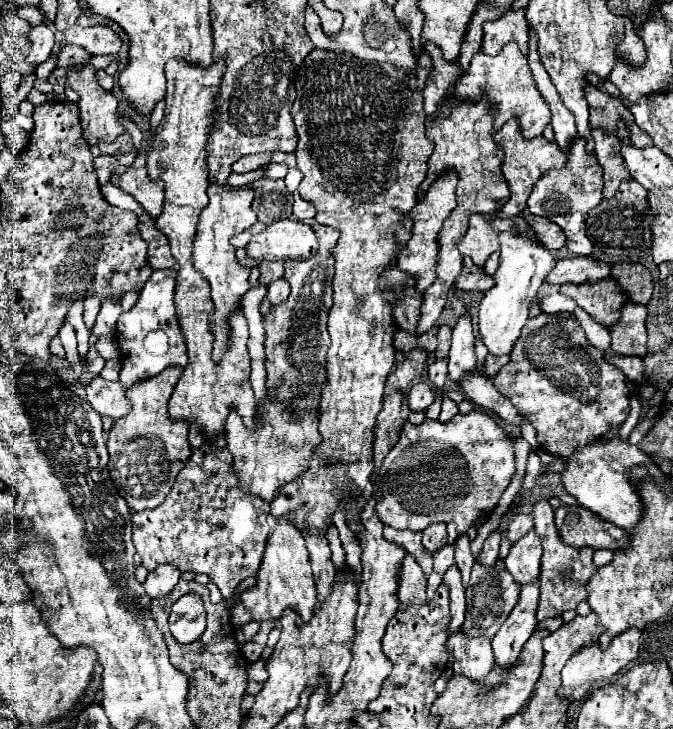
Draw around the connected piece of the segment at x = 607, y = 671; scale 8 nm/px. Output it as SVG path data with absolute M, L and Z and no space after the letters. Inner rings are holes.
M630 627L616 635L608 649L600 649L598 643L582 647L566 661L562 669L562 685L578 687L586 681L612 679L622 667L638 657L640 633L638 627Z

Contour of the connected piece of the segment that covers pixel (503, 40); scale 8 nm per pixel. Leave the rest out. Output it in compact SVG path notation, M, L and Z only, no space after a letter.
M508 9L500 19L484 23L482 51L486 55L498 55L506 43L518 43L524 53L528 53L528 23L524 11Z

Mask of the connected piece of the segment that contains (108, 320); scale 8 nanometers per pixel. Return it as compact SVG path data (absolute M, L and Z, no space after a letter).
M104 299L102 301L102 309L98 313L98 319L96 319L96 325L92 327L92 335L112 335L114 333L114 327L116 327L116 321L122 313L122 305L120 305L120 299L116 301L108 301Z

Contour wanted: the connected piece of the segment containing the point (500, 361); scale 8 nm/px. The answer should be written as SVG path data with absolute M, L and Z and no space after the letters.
M488 355L488 359L484 361L484 377L488 377L488 379L494 379L496 377L496 373L504 367L508 363L508 355L504 355L504 357L492 357L492 355Z

